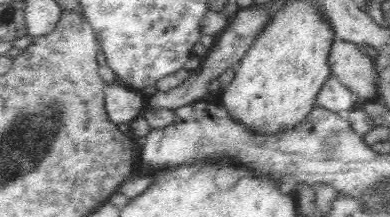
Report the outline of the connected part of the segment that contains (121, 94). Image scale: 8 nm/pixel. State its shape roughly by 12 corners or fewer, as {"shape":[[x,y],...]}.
{"shape":[[118,81],[104,87],[117,126],[143,114],[143,95]]}

